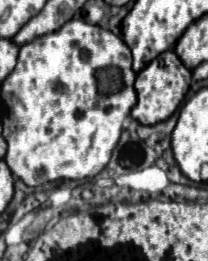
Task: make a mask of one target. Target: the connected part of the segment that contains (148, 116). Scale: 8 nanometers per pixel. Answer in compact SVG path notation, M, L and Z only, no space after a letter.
M174 50L162 52L158 58L154 58L138 76L136 76L136 94L138 102L132 108L132 118L140 124L158 124L162 120L168 120L182 98L186 96L190 88L190 70L180 62Z

